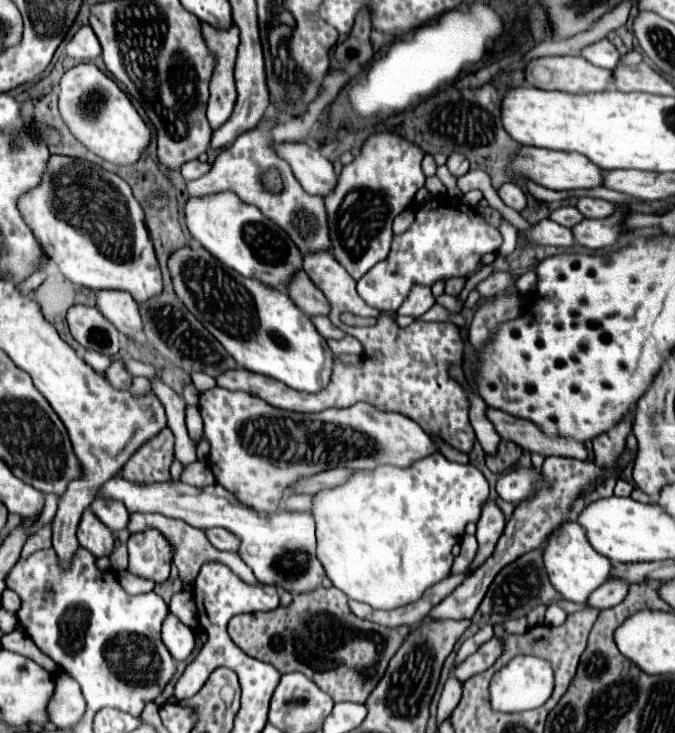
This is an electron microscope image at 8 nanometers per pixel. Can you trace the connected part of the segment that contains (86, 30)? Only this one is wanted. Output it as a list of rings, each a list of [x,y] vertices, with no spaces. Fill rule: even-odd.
[[[89,25],[81,27],[75,37],[67,43],[67,55],[79,61],[93,61],[101,55],[101,45],[93,33],[93,29]]]

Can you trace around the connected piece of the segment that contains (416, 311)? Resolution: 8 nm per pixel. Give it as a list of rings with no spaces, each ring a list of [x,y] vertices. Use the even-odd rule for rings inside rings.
[[[415,287],[409,297],[405,299],[403,307],[399,309],[397,315],[411,315],[411,317],[421,317],[425,311],[429,311],[435,303],[435,297],[431,295],[429,287]]]

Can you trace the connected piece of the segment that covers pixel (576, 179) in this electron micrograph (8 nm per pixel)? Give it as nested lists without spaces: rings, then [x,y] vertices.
[[[523,147],[519,155],[515,157],[515,167],[525,173],[531,181],[555,189],[555,191],[573,191],[573,189],[593,189],[603,187],[605,177],[603,171],[593,165],[585,155],[581,153],[565,153],[565,151],[549,151],[549,149],[537,149],[537,147]]]

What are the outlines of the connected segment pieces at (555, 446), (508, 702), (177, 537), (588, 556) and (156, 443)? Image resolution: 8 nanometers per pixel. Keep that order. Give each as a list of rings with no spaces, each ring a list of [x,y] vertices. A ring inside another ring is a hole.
[[[491,407],[487,409],[487,417],[493,421],[497,433],[503,439],[511,439],[523,449],[541,453],[545,457],[563,455],[573,459],[587,459],[589,455],[583,441],[573,441],[569,437],[549,437],[549,433],[545,433],[541,427],[537,427],[529,419],[519,419]]]
[[[517,655],[503,669],[499,669],[491,679],[491,687],[489,687],[491,709],[501,713],[523,713],[523,711],[541,707],[551,697],[553,685],[555,685],[555,677],[549,661],[543,661],[531,655]]]
[[[133,513],[131,519],[129,519],[129,531],[131,531],[131,533],[137,533],[137,531],[145,531],[145,529],[157,529],[157,531],[161,531],[161,535],[169,541],[169,545],[171,545],[171,549],[173,549],[173,563],[175,563],[177,569],[179,569],[179,575],[181,575],[181,579],[183,579],[185,589],[189,589],[187,585],[191,585],[191,583],[195,581],[195,577],[197,577],[201,565],[203,565],[203,563],[209,563],[209,561],[221,561],[221,563],[227,565],[233,573],[237,573],[239,577],[243,577],[247,583],[259,585],[259,581],[253,577],[251,569],[241,561],[241,557],[239,557],[237,553],[229,553],[229,551],[219,551],[219,549],[215,549],[215,547],[207,541],[205,531],[191,527],[191,525],[187,525],[185,521],[181,521],[181,519],[171,519],[171,517],[165,517],[165,515]]]
[[[571,521],[569,525],[561,525],[561,529],[557,529],[549,537],[549,541],[545,543],[543,561],[545,561],[545,569],[549,573],[551,585],[563,595],[563,599],[573,601],[573,603],[587,603],[593,589],[603,585],[609,579],[611,569],[613,569],[611,561],[607,557],[599,555],[591,547],[591,543],[587,541],[585,529],[577,521]]]
[[[165,427],[157,437],[147,441],[123,467],[121,475],[135,483],[155,483],[169,481],[169,467],[175,455],[175,437],[169,427]]]

